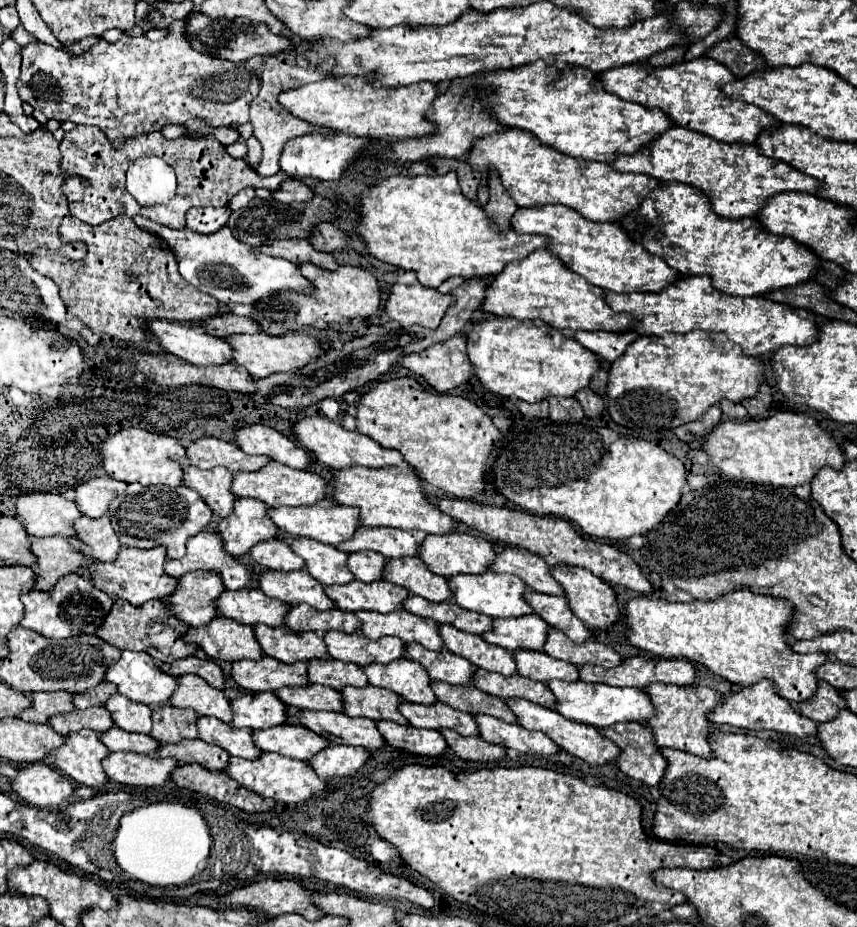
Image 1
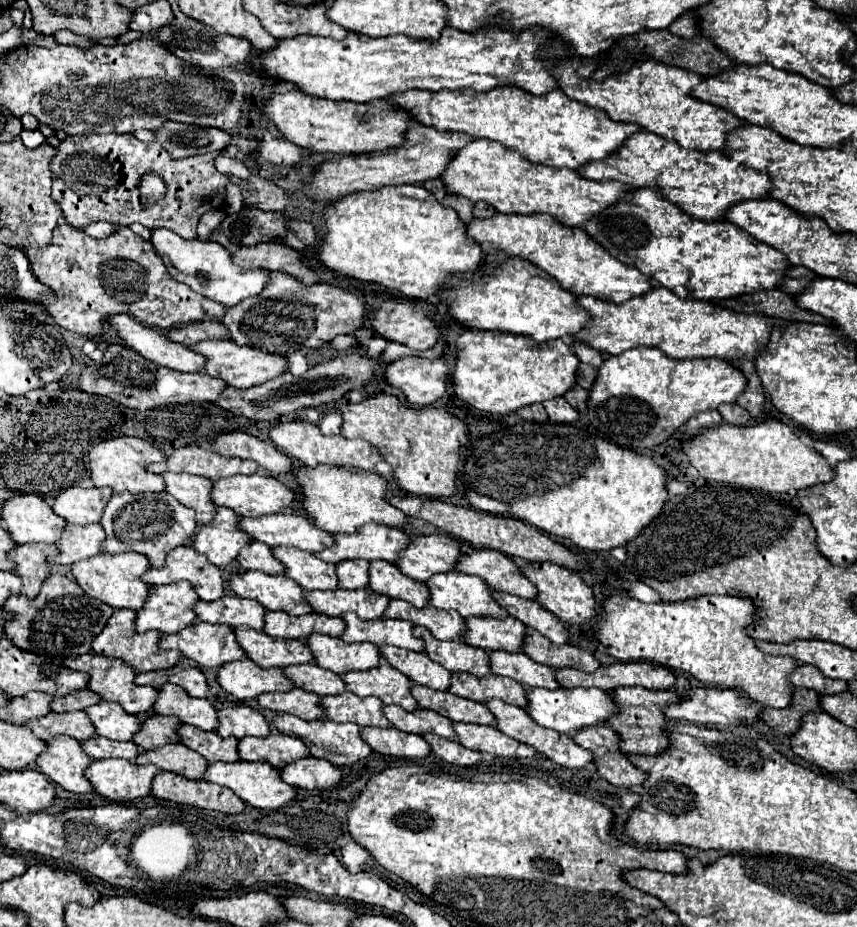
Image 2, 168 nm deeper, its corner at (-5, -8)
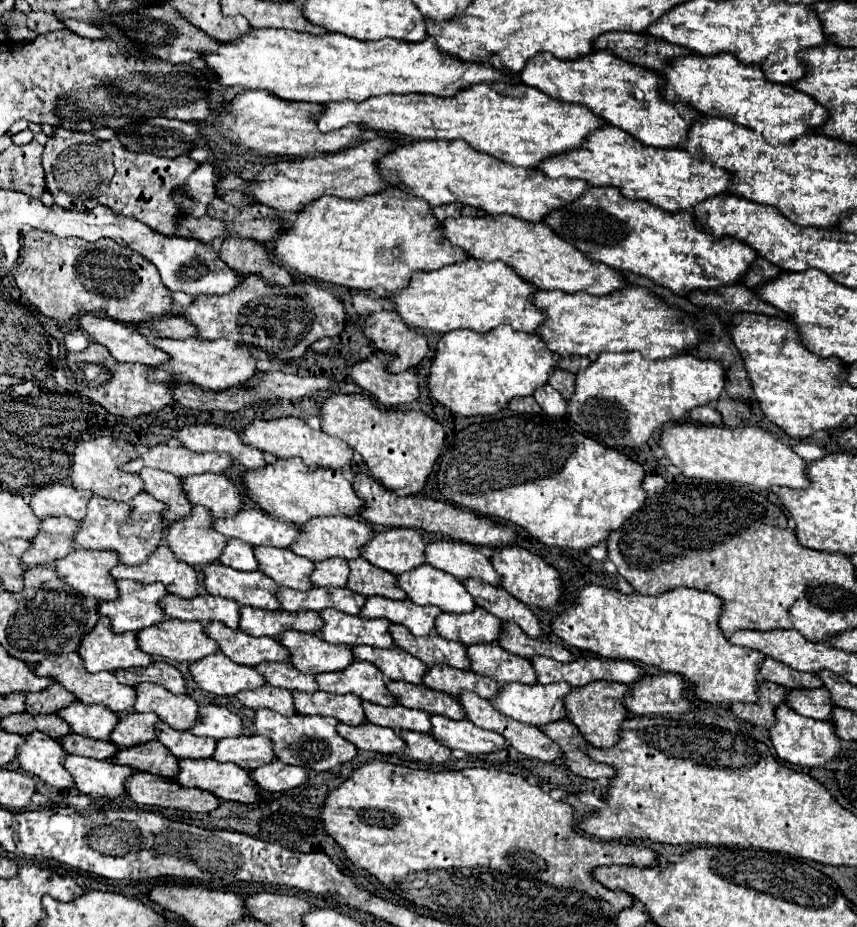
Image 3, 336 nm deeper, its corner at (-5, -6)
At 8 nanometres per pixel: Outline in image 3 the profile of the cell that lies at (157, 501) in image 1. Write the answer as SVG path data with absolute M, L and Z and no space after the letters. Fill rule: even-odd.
M140 492L130 502L118 502L104 496L94 496L88 504L86 520L82 520L82 528L76 534L76 544L80 548L96 548L96 550L114 550L120 556L120 562L126 566L144 564L150 554L164 540L164 532L170 522L164 518L168 506L148 492ZM92 544L92 546L84 546Z

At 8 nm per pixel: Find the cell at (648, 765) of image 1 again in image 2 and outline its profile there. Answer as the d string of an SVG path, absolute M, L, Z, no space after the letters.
M590 726L590 730L578 730L578 734L574 734L572 738L574 742L578 742L578 746L594 754L596 772L600 774L600 778L624 788L642 786L646 774L632 766L620 752L620 738L614 730L610 730L608 726Z

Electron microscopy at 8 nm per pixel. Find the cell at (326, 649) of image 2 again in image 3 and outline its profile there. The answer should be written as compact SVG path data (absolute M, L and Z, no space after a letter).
M286 630L280 642L290 650L290 664L304 674L338 672L354 662L352 646L328 644L318 634Z

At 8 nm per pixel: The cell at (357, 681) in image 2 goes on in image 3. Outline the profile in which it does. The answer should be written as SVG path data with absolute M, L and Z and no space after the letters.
M354 662L350 668L316 676L320 690L330 694L356 694L362 700L376 702L380 706L396 706L396 698L388 692L386 676L378 666L370 662Z

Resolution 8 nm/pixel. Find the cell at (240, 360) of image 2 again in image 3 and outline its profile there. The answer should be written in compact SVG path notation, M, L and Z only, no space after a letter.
M158 338L154 340L154 346L162 348L170 354L170 364L162 364L156 368L156 372L150 374L150 380L170 380L170 374L180 382L192 382L206 390L228 390L232 386L244 386L256 372L256 358L250 356L244 348L240 348L234 342L222 340L202 340L202 338Z

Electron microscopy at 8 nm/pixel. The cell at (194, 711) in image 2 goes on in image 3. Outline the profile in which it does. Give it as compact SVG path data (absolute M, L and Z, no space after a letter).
M138 684L136 712L154 712L174 730L188 730L198 722L198 704L190 696L176 696L160 684Z

